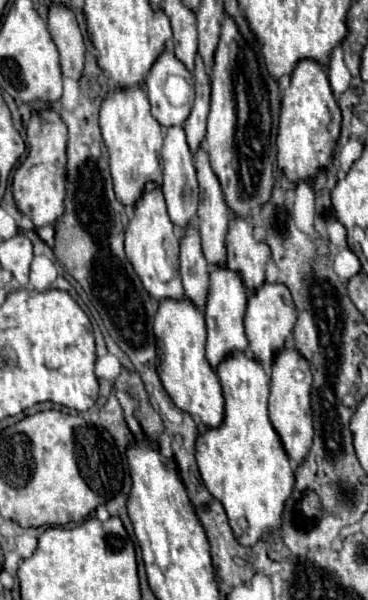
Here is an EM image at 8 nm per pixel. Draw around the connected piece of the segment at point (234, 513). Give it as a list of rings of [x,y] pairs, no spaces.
[[[235,350],[217,366],[225,396],[225,416],[215,428],[197,436],[197,464],[209,492],[225,506],[229,524],[243,546],[253,546],[265,530],[281,526],[283,504],[295,478],[291,460],[267,416],[269,374],[251,354]]]

